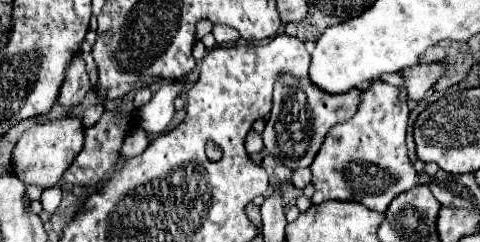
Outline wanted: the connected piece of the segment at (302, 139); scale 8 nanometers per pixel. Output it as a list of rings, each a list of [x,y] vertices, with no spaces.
[[[282,76],[274,88],[274,106],[270,118],[266,120],[266,128],[262,132],[264,148],[278,158],[290,170],[308,168],[324,142],[326,132],[340,122],[350,120],[360,106],[360,90],[346,92],[344,96],[328,96],[320,92],[320,88],[312,88],[310,80],[296,80],[294,76]]]

